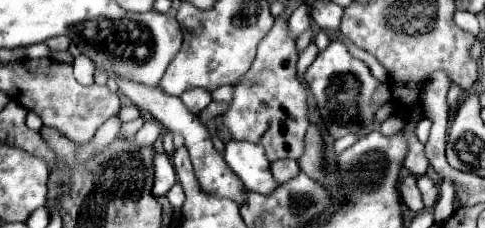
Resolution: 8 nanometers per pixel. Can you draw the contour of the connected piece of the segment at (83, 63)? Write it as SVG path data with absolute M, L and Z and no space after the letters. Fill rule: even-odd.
M81 54L81 56L77 56L73 60L73 70L75 70L75 78L81 84L87 86L87 84L93 82L93 70L95 70L95 66L93 66L93 62L89 62L89 58L85 54Z

